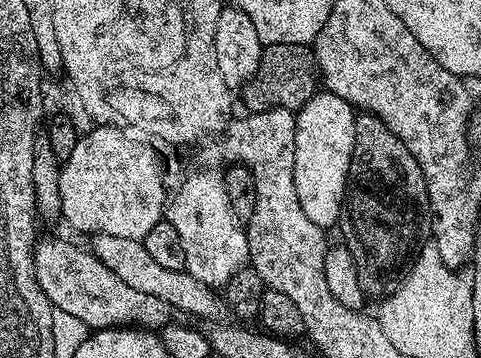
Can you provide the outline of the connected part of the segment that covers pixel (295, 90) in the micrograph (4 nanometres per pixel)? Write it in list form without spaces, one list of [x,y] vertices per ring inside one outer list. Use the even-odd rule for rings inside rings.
[[[268,43],[263,48],[257,73],[241,88],[241,95],[244,105],[247,106],[244,108],[248,112],[269,109],[289,109],[298,112],[300,107],[304,107],[315,96],[316,90],[315,52],[310,46]]]

